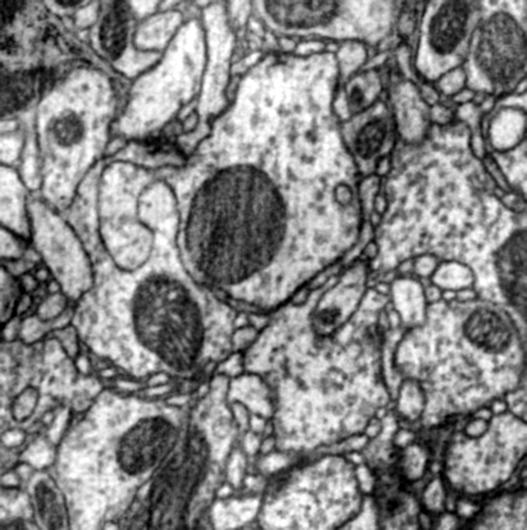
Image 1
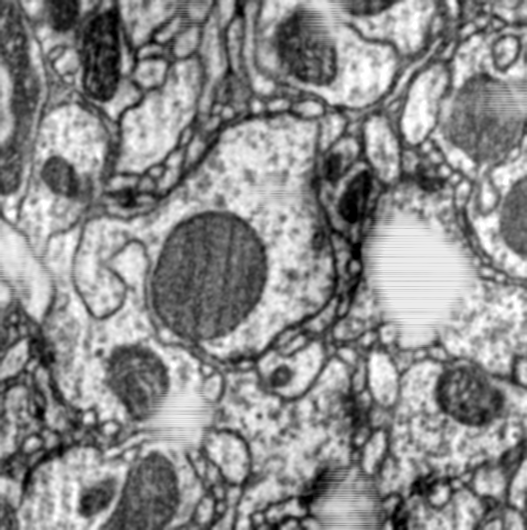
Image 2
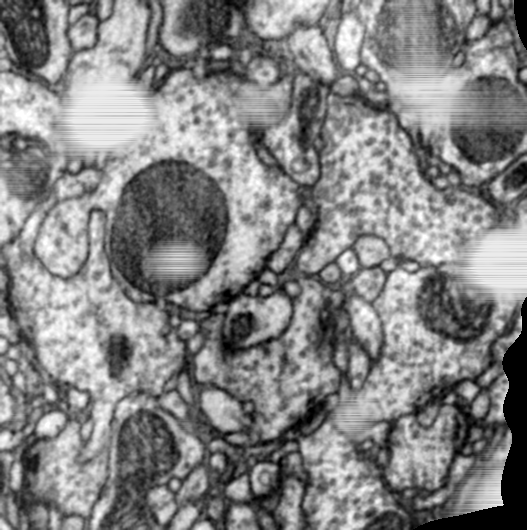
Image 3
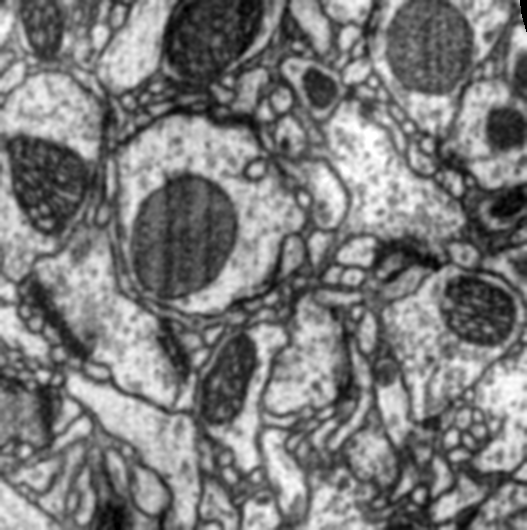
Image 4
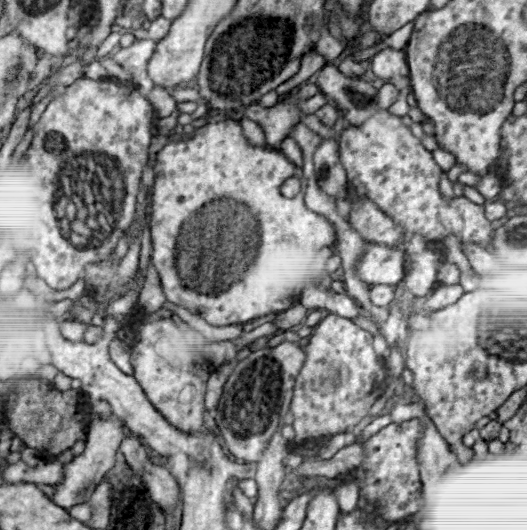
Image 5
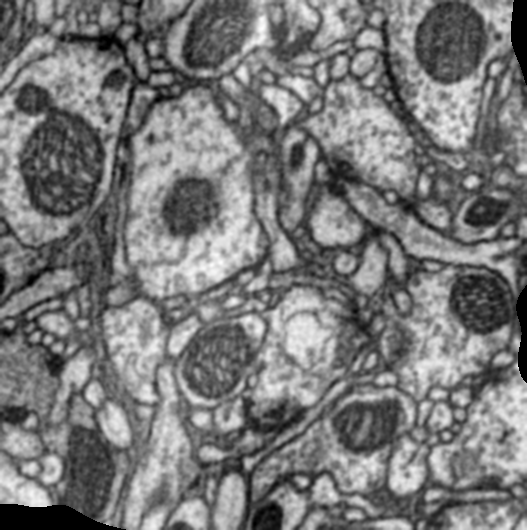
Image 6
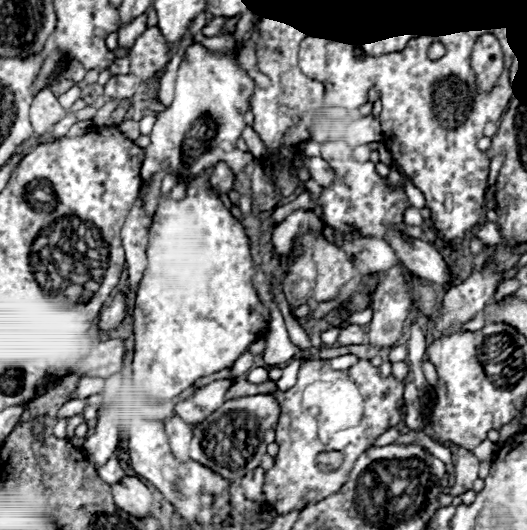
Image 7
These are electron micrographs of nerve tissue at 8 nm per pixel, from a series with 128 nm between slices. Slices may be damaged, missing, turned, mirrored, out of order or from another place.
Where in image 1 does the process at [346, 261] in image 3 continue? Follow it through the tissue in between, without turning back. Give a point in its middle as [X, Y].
[425, 266]

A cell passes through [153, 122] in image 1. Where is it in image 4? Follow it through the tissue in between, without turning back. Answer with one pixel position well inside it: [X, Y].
[134, 53]

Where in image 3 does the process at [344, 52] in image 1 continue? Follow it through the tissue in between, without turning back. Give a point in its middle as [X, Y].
[265, 70]

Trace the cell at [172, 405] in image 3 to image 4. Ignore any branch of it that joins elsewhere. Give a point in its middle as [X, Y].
[185, 401]

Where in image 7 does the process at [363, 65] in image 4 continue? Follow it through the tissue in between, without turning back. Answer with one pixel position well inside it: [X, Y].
[367, 129]

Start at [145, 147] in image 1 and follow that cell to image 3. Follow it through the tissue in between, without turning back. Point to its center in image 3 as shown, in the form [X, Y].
[93, 337]

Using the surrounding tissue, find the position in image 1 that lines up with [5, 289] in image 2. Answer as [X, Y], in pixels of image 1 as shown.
[31, 250]

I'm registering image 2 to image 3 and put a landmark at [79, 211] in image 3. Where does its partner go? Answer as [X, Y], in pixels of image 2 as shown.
[121, 247]

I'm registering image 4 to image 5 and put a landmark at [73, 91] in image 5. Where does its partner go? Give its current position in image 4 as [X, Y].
[30, 88]

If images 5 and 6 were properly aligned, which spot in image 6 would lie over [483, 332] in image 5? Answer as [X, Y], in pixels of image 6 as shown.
[453, 304]

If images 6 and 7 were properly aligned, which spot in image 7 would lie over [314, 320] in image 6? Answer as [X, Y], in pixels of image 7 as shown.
[334, 391]

